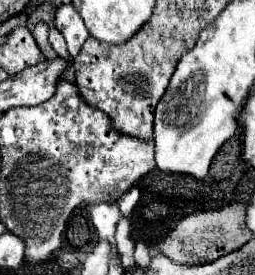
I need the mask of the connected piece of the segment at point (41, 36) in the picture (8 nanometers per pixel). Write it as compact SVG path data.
M45 22L38 23L32 31L32 35L35 38L40 50L48 60L58 57L56 52L52 49L48 41L50 26Z

